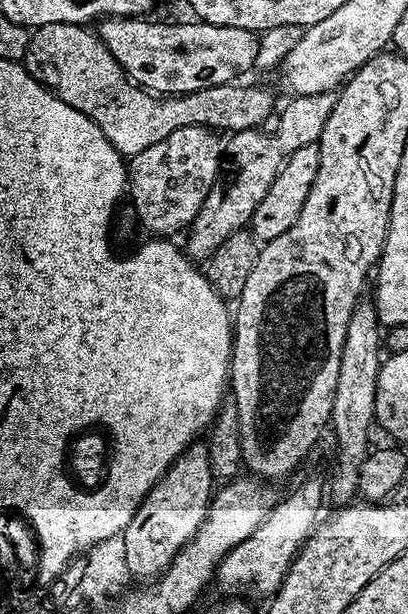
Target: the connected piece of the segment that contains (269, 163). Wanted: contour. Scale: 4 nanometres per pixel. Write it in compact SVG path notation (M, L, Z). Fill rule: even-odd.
M299 94L291 99L286 107L281 107L282 123L276 136L264 134L258 128L235 130L229 135L230 142L228 138L218 178L208 192L208 200L204 200L196 220L185 235L186 255L195 263L205 263L212 252L216 252L216 248L228 240L228 236L249 227L252 212L256 212L256 204L260 204L268 188L272 188L272 180L276 180L286 155L301 146L317 143L318 137L324 132L324 124L328 124L328 116L332 116L335 95Z

